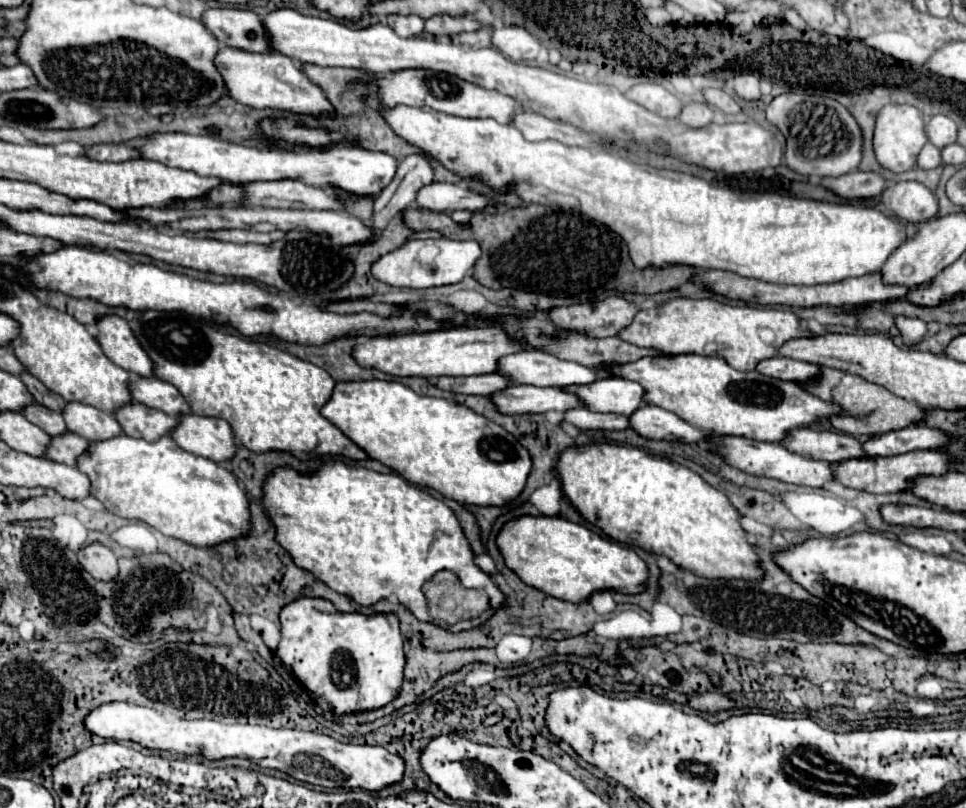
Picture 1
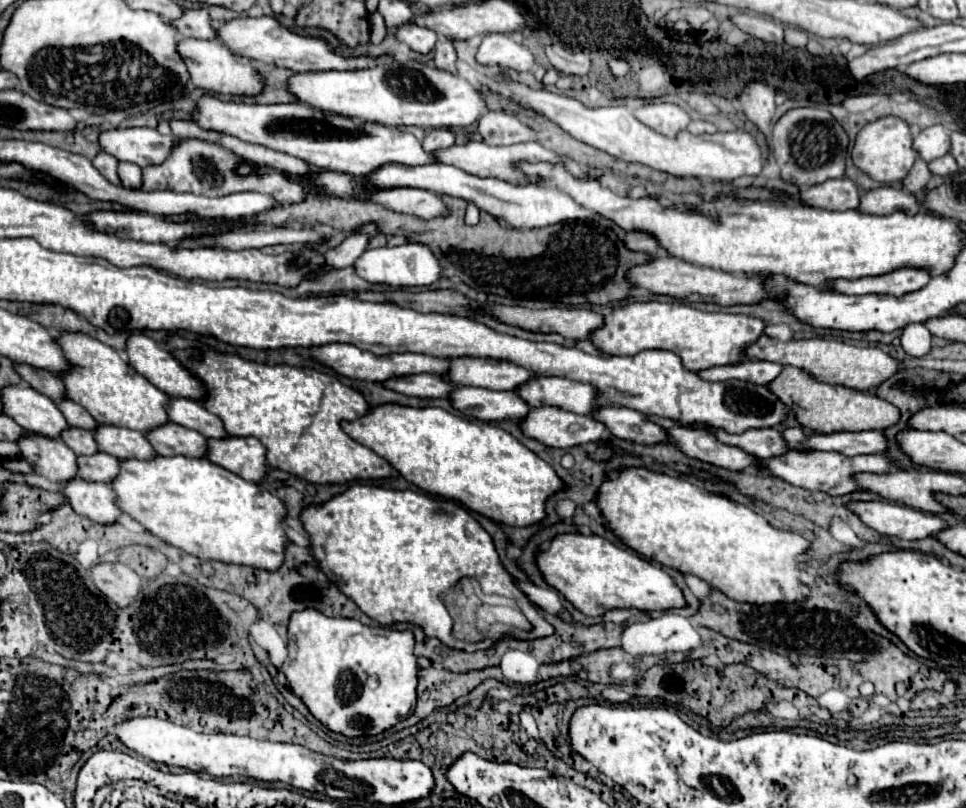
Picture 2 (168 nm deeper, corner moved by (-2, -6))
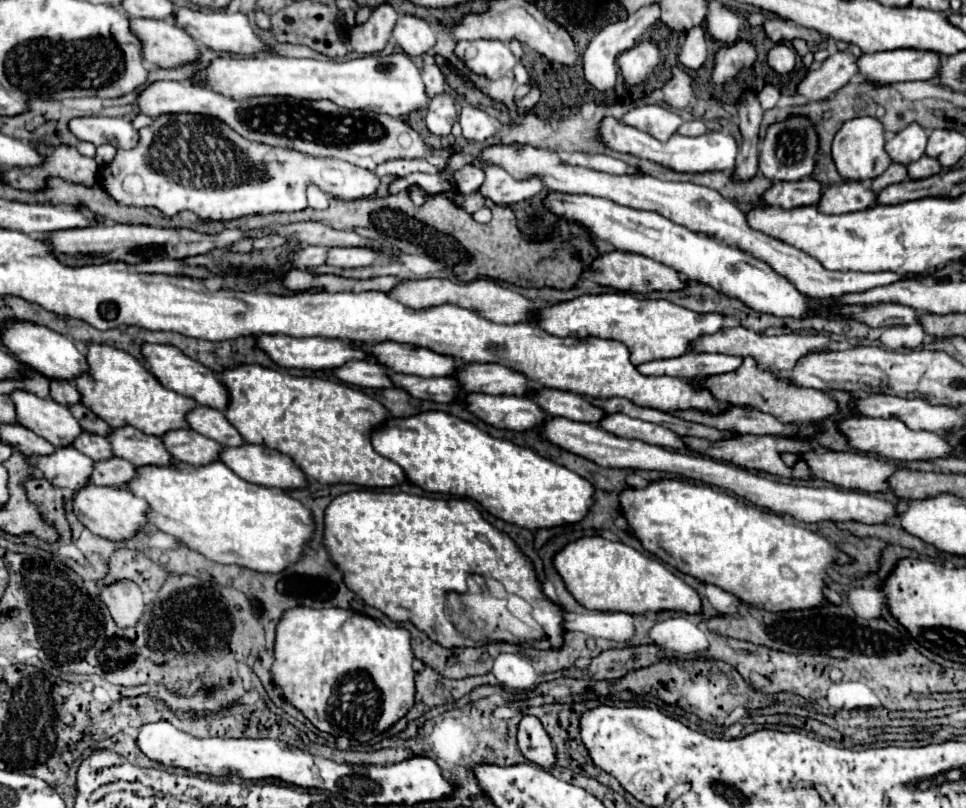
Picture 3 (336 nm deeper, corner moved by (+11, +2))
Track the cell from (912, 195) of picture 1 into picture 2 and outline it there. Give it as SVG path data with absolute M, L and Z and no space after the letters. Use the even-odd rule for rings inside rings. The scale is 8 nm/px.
M879 186L861 194L861 202L857 210L865 214L893 214L897 210L917 214L921 206L917 204L915 194L905 192L905 188Z

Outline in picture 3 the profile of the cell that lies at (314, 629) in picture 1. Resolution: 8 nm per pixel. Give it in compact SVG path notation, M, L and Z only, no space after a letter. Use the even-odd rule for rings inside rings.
M296 606L284 612L276 626L272 678L282 688L284 698L298 708L318 730L332 736L348 736L358 742L382 734L396 720L400 720L414 704L414 676L412 670L410 632L404 628L388 628L378 620L342 608L306 608Z

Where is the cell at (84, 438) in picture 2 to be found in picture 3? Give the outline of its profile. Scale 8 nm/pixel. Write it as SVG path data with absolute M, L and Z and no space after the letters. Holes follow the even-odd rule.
M82 432L74 442L72 446L76 450L80 450L82 454L86 454L88 458L92 460L106 460L106 458L112 458L112 450L110 450L110 444L106 442L104 436L96 436L92 432Z

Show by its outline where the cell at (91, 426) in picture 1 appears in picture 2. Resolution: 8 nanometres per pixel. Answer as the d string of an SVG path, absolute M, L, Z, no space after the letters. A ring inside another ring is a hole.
M101 426L95 432L97 444L101 444L101 452L117 456L119 460L151 460L157 456L147 436L139 430L119 428L119 426Z

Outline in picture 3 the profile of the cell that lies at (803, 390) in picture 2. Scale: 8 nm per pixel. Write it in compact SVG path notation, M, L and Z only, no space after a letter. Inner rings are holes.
M744 358L744 364L736 372L704 378L700 384L710 388L710 392L726 404L758 408L762 412L768 412L768 414L780 418L782 422L798 422L798 424L818 422L828 416L834 416L838 412L838 402L834 398L830 398L826 392L816 390L816 388L796 386L786 376L780 376L772 370L762 370L762 368L758 368L754 358Z

